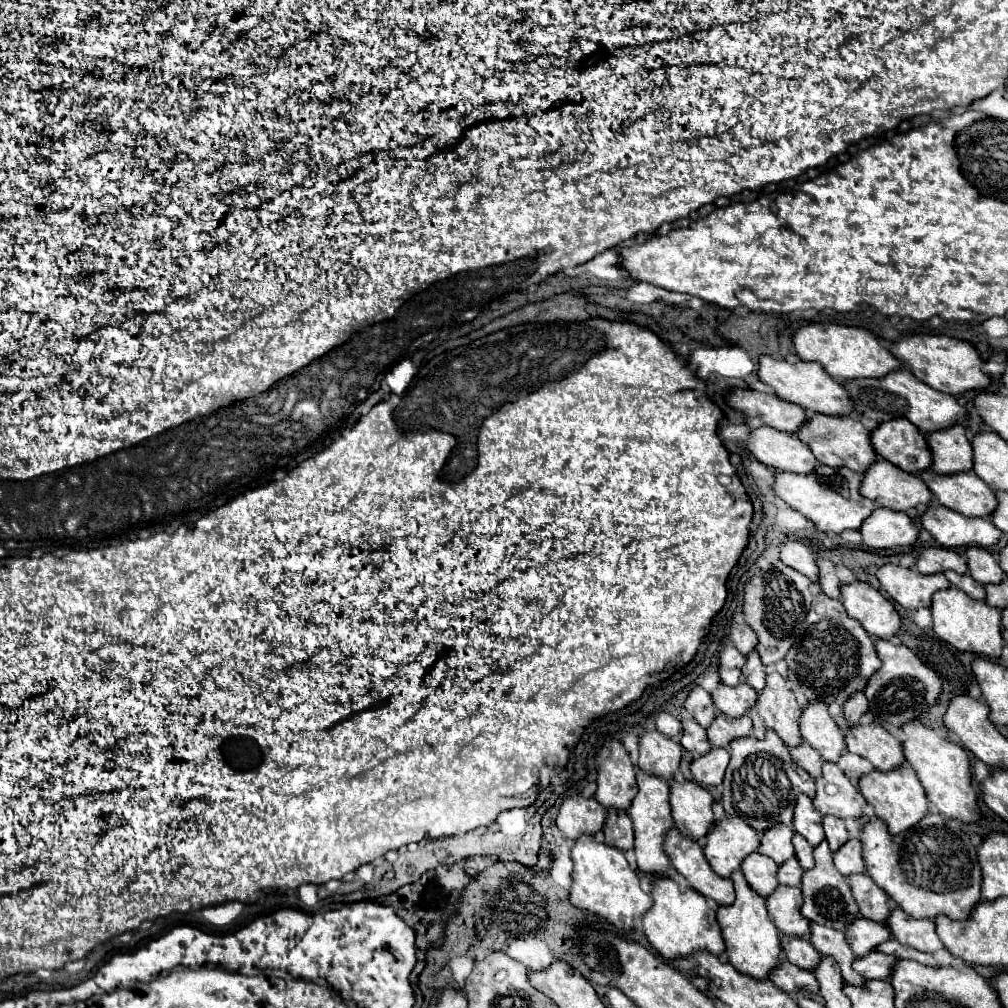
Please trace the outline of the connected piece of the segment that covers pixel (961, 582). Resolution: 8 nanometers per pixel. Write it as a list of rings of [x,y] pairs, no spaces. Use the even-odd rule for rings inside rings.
[[[945,571],[943,575],[951,581],[951,585],[959,587],[959,589],[965,591],[969,597],[973,597],[973,599],[985,599],[983,585],[979,585],[973,577],[969,577],[969,575],[959,575],[959,573],[955,573],[955,571]]]

